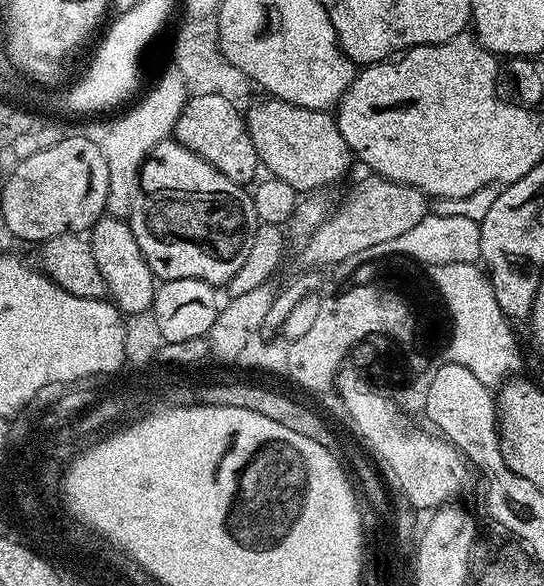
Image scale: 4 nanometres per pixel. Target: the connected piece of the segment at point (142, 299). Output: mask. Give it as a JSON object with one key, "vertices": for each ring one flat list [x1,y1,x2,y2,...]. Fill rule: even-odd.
{"vertices":[[111,213,105,214,92,224,90,242,94,253,94,265,98,265,98,273,102,273,106,281,108,295,116,310,128,317,151,311,158,280,134,237,131,222,127,218,115,219]]}

